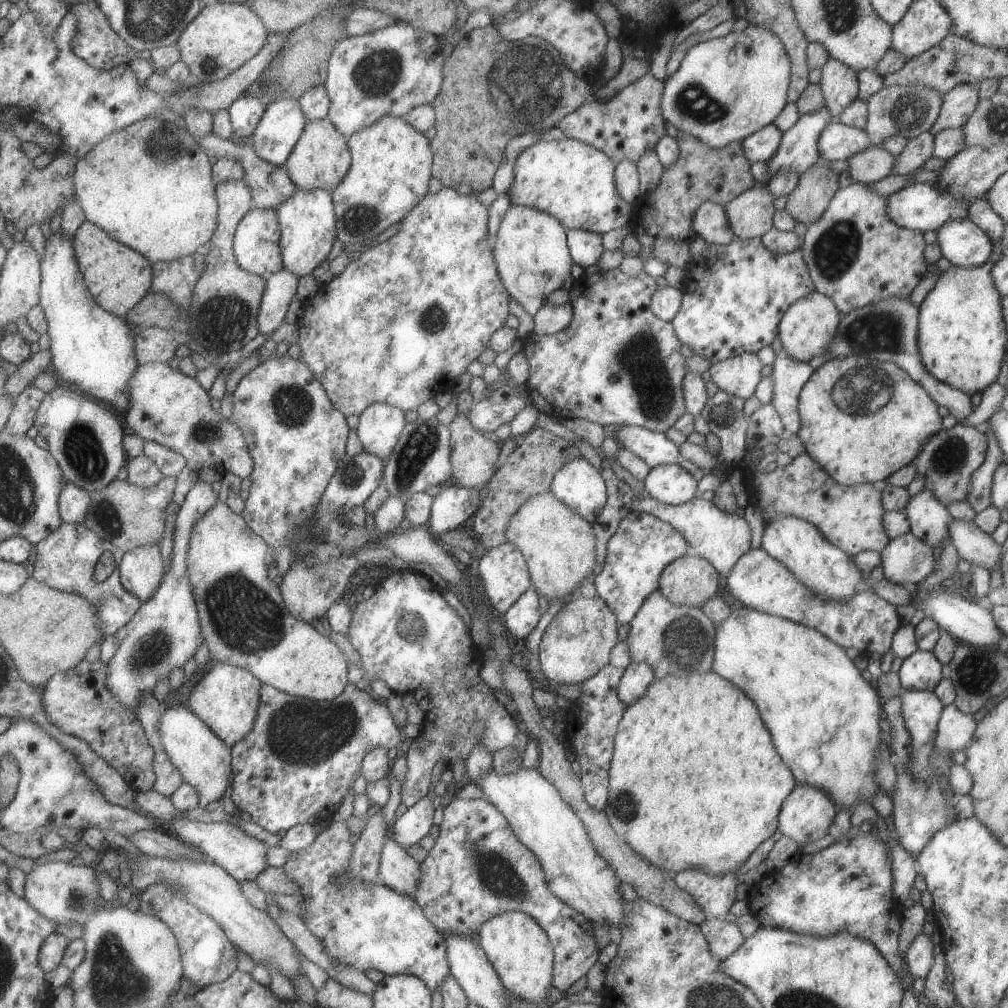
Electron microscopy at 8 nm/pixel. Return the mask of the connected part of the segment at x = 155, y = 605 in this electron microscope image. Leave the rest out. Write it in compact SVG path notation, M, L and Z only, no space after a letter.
M197 481L187 492L177 508L170 564L160 585L147 601L140 604L129 622L112 634L117 649L106 664L108 674L104 683L128 711L134 712L144 693L152 694L151 690L155 684L159 680L167 680L173 668L182 668L183 662L187 662L204 642L195 599L188 581L186 560L188 542L195 523L212 509L216 502L216 494L212 492L209 484L202 481Z

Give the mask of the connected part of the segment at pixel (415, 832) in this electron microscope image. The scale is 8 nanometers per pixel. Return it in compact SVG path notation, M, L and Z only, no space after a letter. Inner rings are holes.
M431 795L419 799L412 807L395 819L391 832L392 840L402 847L410 847L417 844L433 826L433 806Z

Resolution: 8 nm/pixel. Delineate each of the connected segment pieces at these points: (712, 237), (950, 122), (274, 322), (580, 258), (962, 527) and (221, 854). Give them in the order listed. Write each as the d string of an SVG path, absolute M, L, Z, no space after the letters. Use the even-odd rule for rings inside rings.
M703 201L694 210L690 231L693 236L702 238L707 244L717 246L729 244L735 238L723 206L711 201Z
M958 84L941 96L941 106L928 132L935 136L943 129L962 128L978 103L977 87Z
M287 269L278 270L267 278L256 316L258 332L271 335L285 322L289 303L296 296L297 279Z
M567 229L566 243L572 261L582 269L596 264L604 250L600 234L581 229Z
M952 518L948 526L948 533L947 540L955 547L959 558L964 558L969 564L983 567L989 572L993 569L998 569L999 572L1002 548L993 541L990 534L979 530L973 520L964 521Z
M182 818L165 823L161 828L168 834L179 837L184 843L198 848L210 858L211 862L219 865L236 881L253 881L268 867L265 854L267 854L269 846L254 836L248 836L239 825L222 822L204 823Z

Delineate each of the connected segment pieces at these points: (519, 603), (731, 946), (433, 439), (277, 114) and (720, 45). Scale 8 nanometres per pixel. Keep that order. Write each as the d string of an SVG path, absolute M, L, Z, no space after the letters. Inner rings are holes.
M530 586L503 613L503 630L518 638L525 638L535 628L541 616L537 598L538 594Z
M706 918L700 926L709 952L719 961L737 950L744 941L739 928L731 918Z
M417 417L413 422L403 425L396 445L382 463L381 479L389 497L398 498L405 504L415 493L423 493L427 486L437 486L437 484L443 486L452 481L449 435L448 426L439 423L435 417L429 420L422 420Z
M285 97L271 101L247 142L259 158L283 167L306 121L298 99Z
M748 24L742 32L730 32L720 38L698 42L686 50L677 70L664 80L664 87L660 98L661 116L666 123L674 126L677 132L681 131L682 133L691 135L712 149L724 147L730 142L742 141L745 137L748 137L750 134L773 122L773 119L779 114L779 111L785 106L785 103L787 103L786 92L789 81L790 62L788 56L785 54L782 42L772 32L759 26Z

